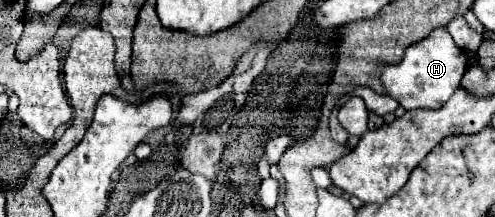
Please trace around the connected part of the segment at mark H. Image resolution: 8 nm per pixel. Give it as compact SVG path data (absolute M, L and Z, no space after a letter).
M435 28L427 38L407 46L401 62L397 64L379 62L377 68L379 68L379 80L383 88L405 110L415 110L415 108L435 110L443 106L451 98L451 94L459 88L467 64L469 64L467 54L453 42L447 28Z

